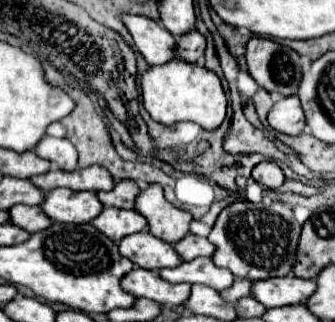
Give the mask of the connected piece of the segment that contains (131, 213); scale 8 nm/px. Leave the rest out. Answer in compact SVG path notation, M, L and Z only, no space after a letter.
M104 207L98 217L92 219L92 225L102 231L106 237L110 237L114 243L118 243L122 237L130 233L138 233L146 229L146 219L136 213L134 209L116 209L116 207Z

